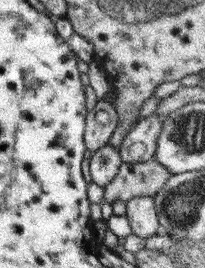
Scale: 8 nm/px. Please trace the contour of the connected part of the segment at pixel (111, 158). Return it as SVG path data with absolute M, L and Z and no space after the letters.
M108 143L97 149L90 159L90 175L93 182L100 187L106 187L114 179L122 163L118 148Z

